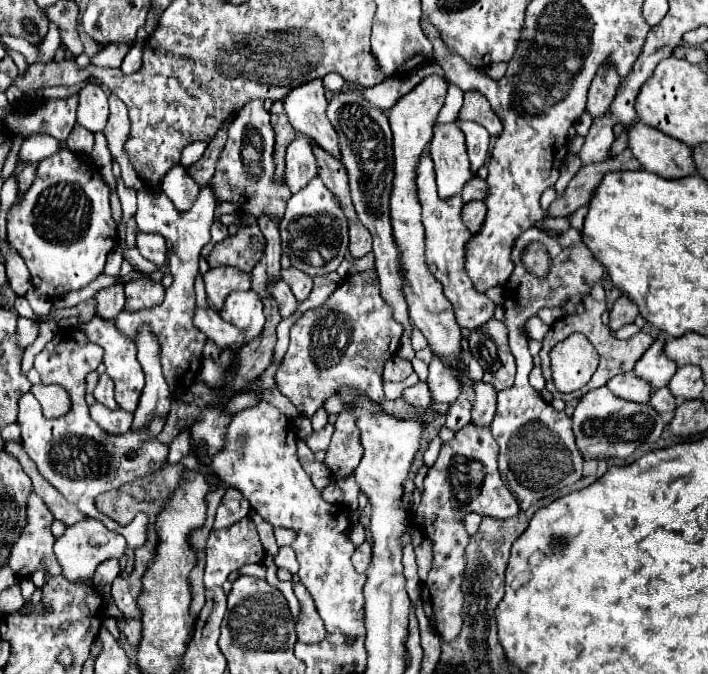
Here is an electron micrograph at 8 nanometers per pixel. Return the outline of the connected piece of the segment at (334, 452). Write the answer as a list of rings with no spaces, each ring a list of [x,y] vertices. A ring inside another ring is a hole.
[[[342,412],[336,420],[336,432],[332,436],[324,462],[336,478],[346,478],[356,470],[362,454],[364,448],[360,442],[360,430],[356,426],[356,416],[352,416],[352,412]],[[336,468],[344,472],[336,472]]]

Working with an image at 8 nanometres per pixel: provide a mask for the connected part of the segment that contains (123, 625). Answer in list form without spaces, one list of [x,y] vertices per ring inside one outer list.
[[[124,618],[120,622],[120,632],[126,636],[128,644],[136,646],[138,644],[138,636],[140,636],[140,620],[132,620],[132,618]]]

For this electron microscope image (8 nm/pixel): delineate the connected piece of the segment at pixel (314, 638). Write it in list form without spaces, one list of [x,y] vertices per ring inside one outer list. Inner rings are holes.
[[[294,584],[294,594],[300,602],[300,616],[296,620],[296,634],[298,634],[298,642],[318,642],[322,640],[322,636],[326,636],[322,618],[318,616],[314,602],[310,600],[308,592],[302,588],[302,584]]]

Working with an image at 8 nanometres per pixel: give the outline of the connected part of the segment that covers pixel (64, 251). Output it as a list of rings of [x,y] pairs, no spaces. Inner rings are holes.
[[[68,148],[46,158],[38,166],[38,176],[32,188],[22,200],[18,200],[8,214],[8,242],[20,252],[30,274],[32,284],[46,296],[60,298],[72,290],[80,290],[90,284],[106,264],[108,252],[116,246],[116,222],[110,214],[110,188],[100,178],[100,172],[92,164],[80,160]]]

